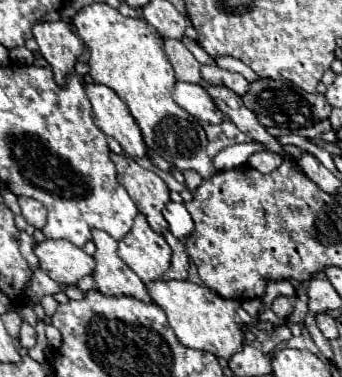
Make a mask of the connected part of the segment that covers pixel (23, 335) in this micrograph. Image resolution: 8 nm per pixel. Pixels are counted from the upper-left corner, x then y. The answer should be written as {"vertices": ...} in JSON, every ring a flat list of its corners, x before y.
{"vertices":[[23,322,23,324,21,324,21,332,19,332,19,342,21,342,21,346,23,346,23,348,33,348,33,346,35,346,35,338,37,338,35,328,33,328,31,324]]}

